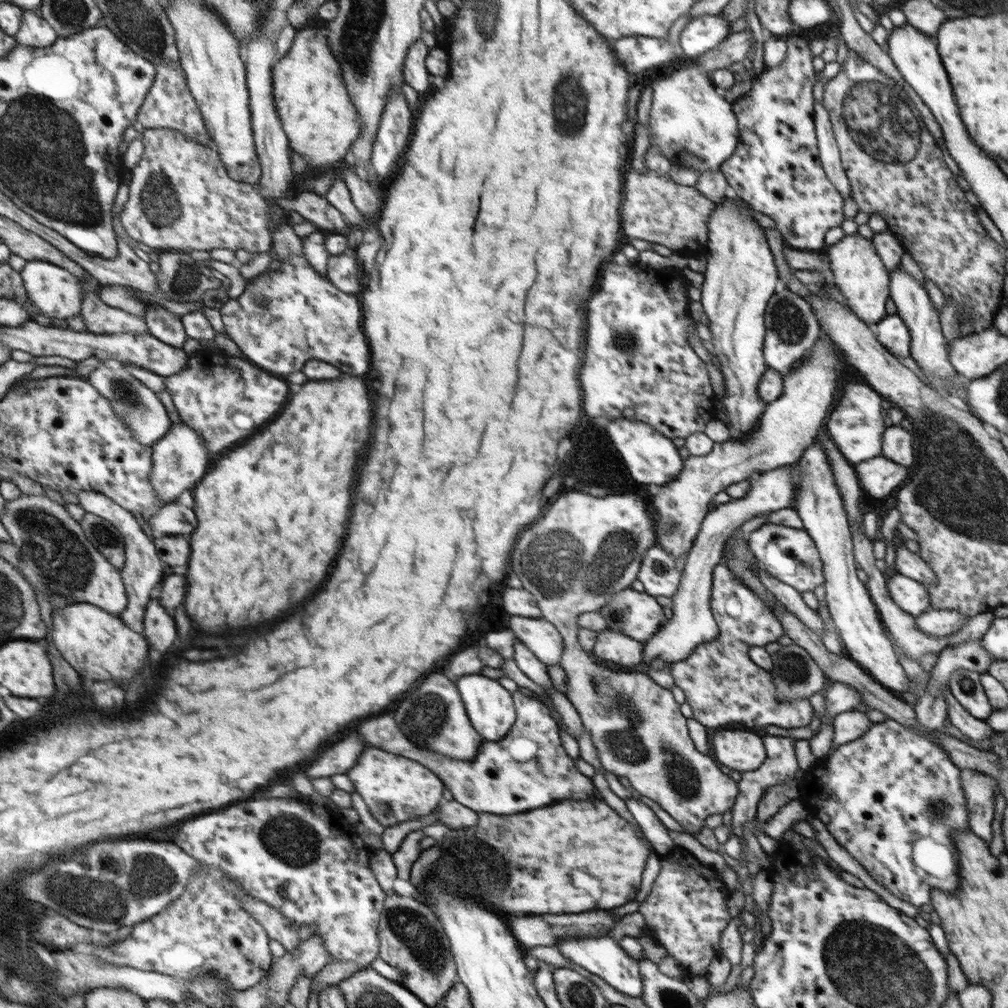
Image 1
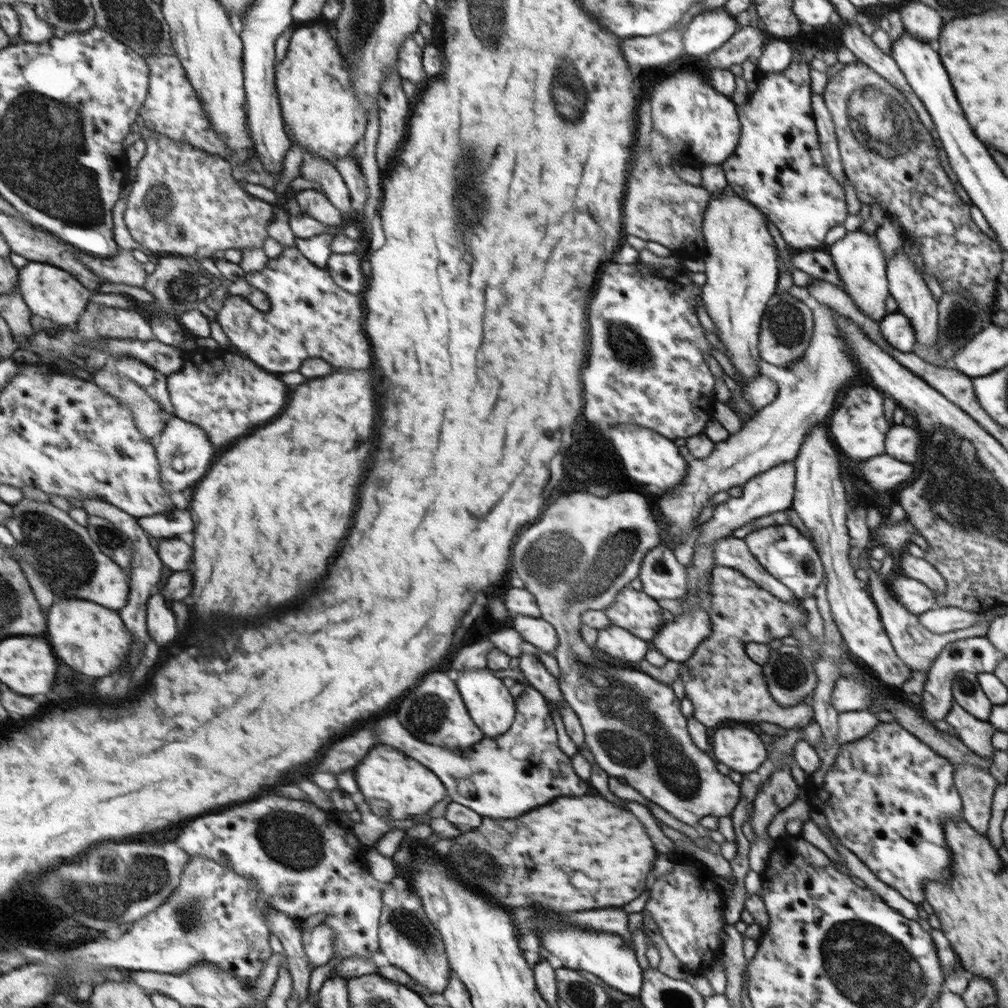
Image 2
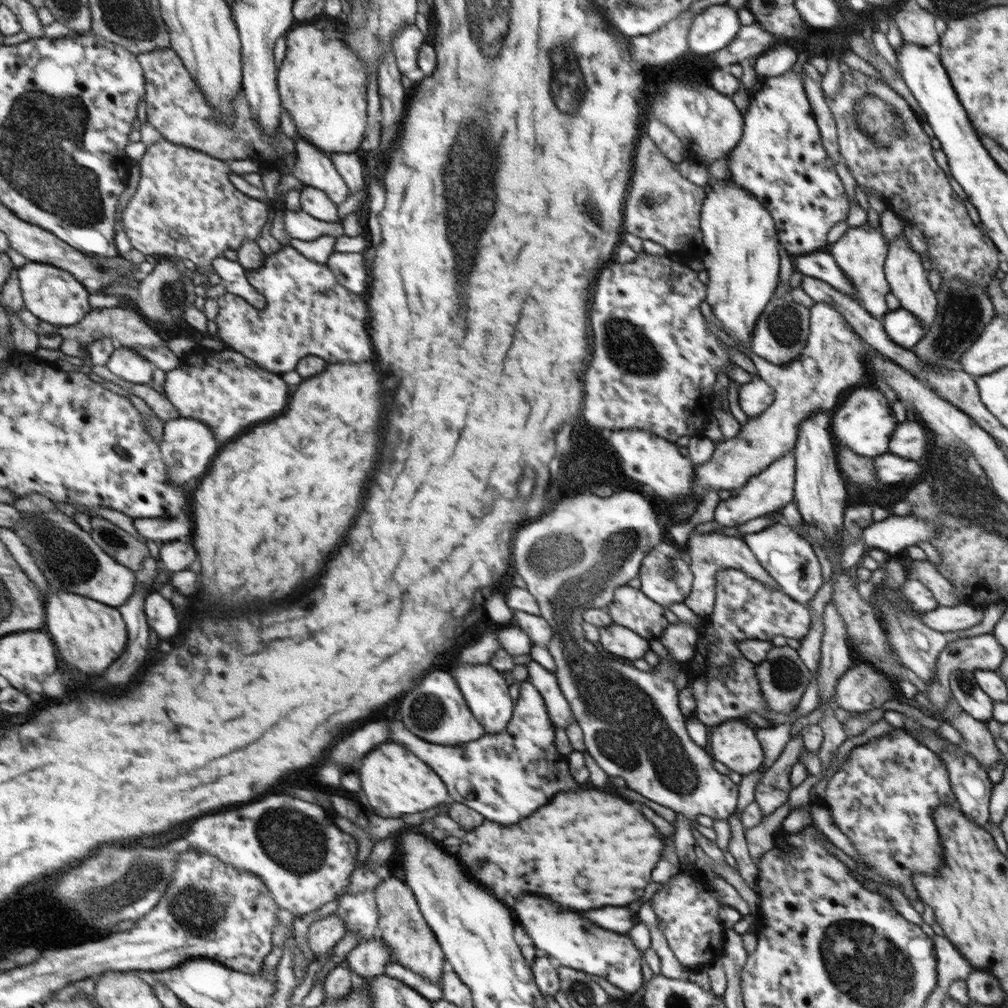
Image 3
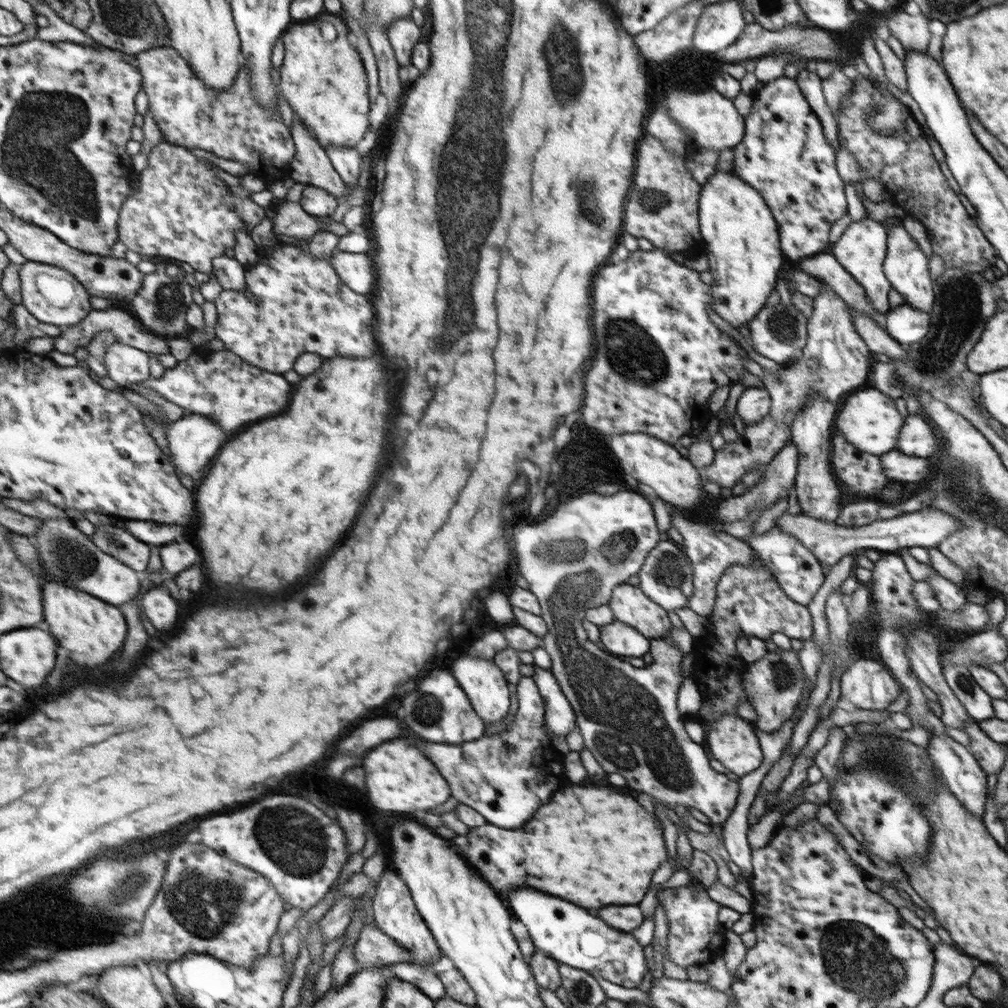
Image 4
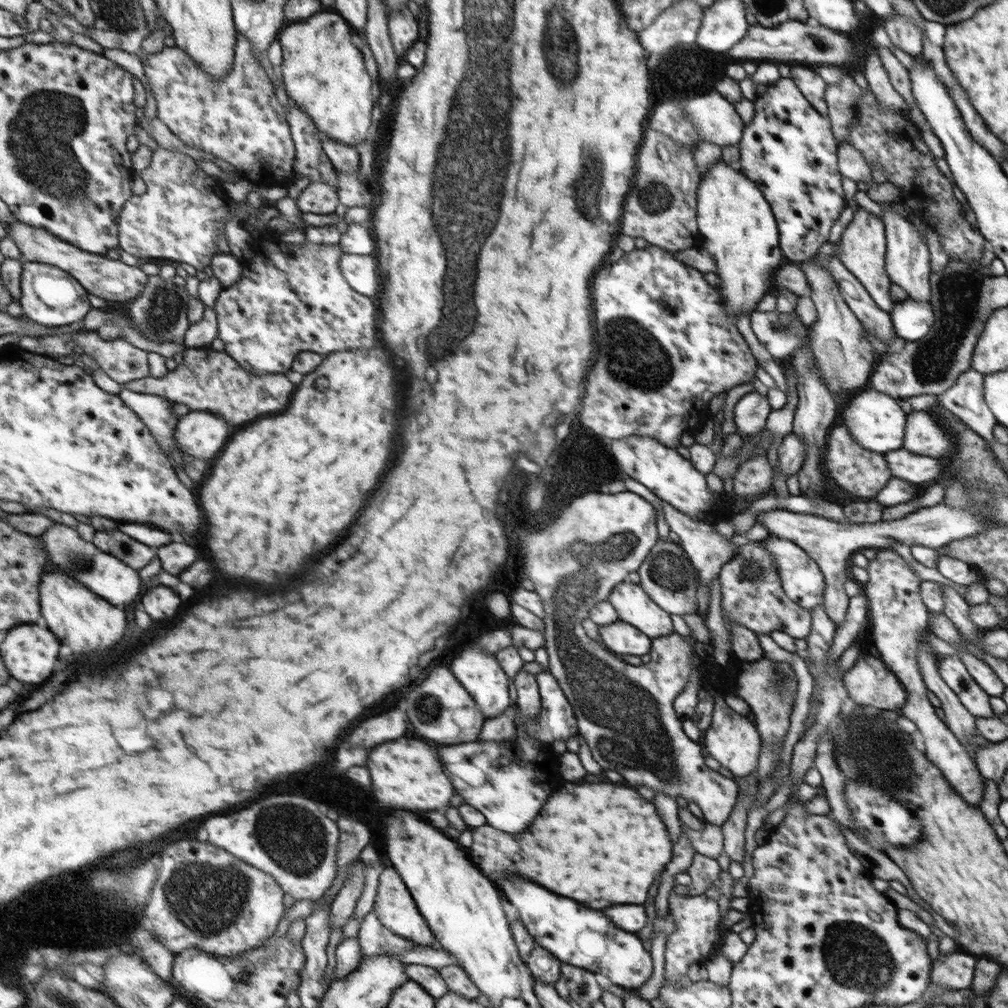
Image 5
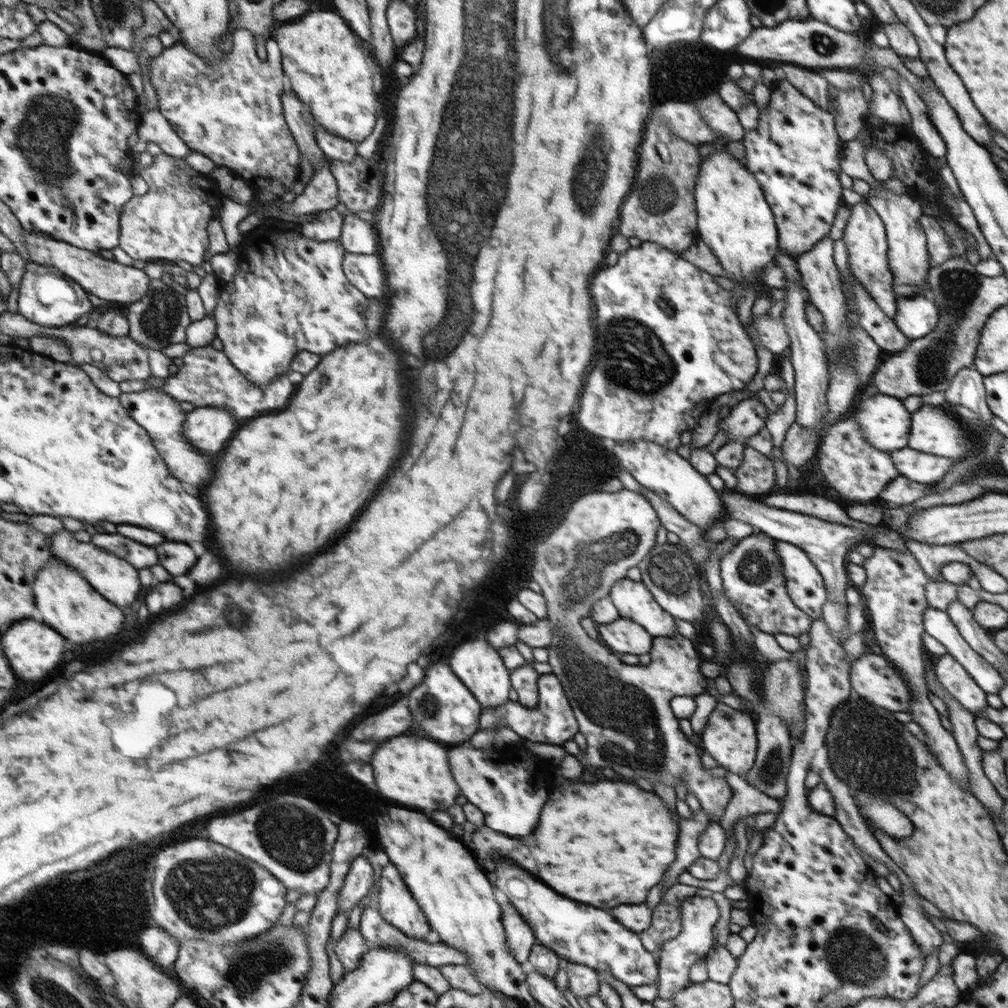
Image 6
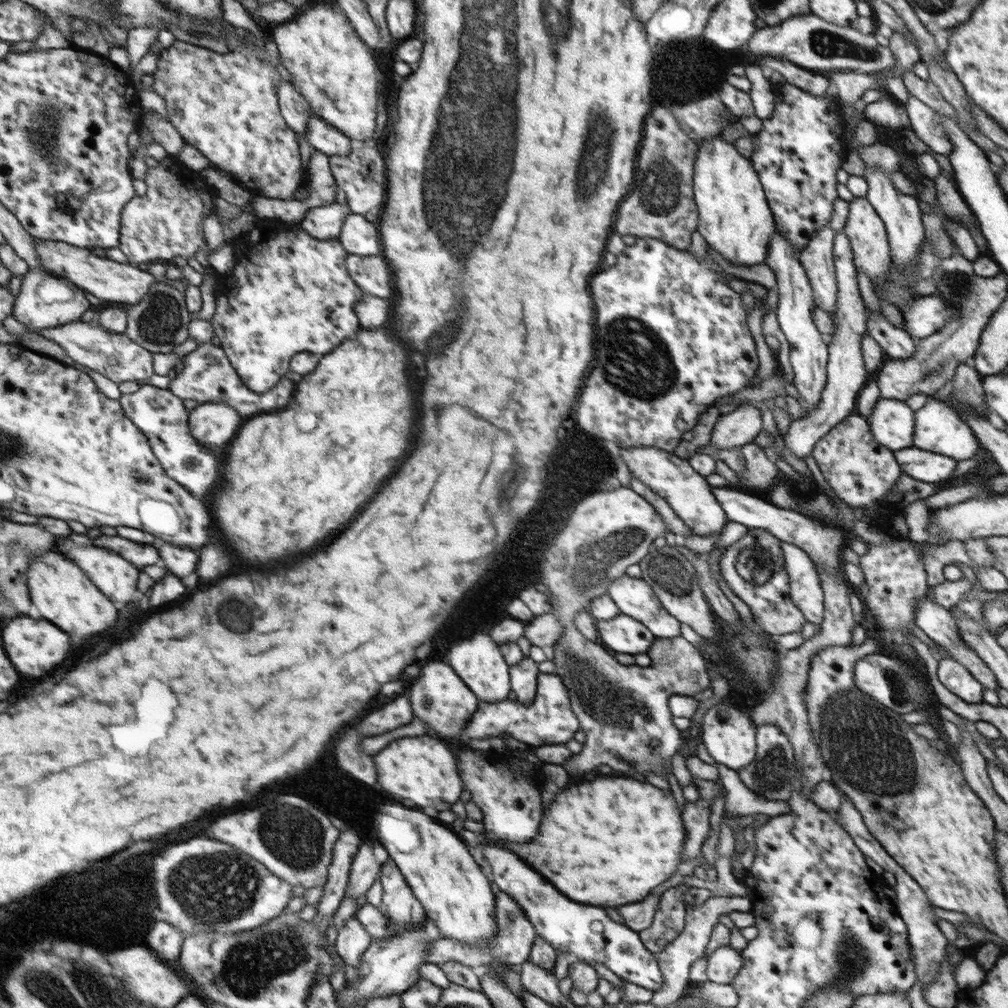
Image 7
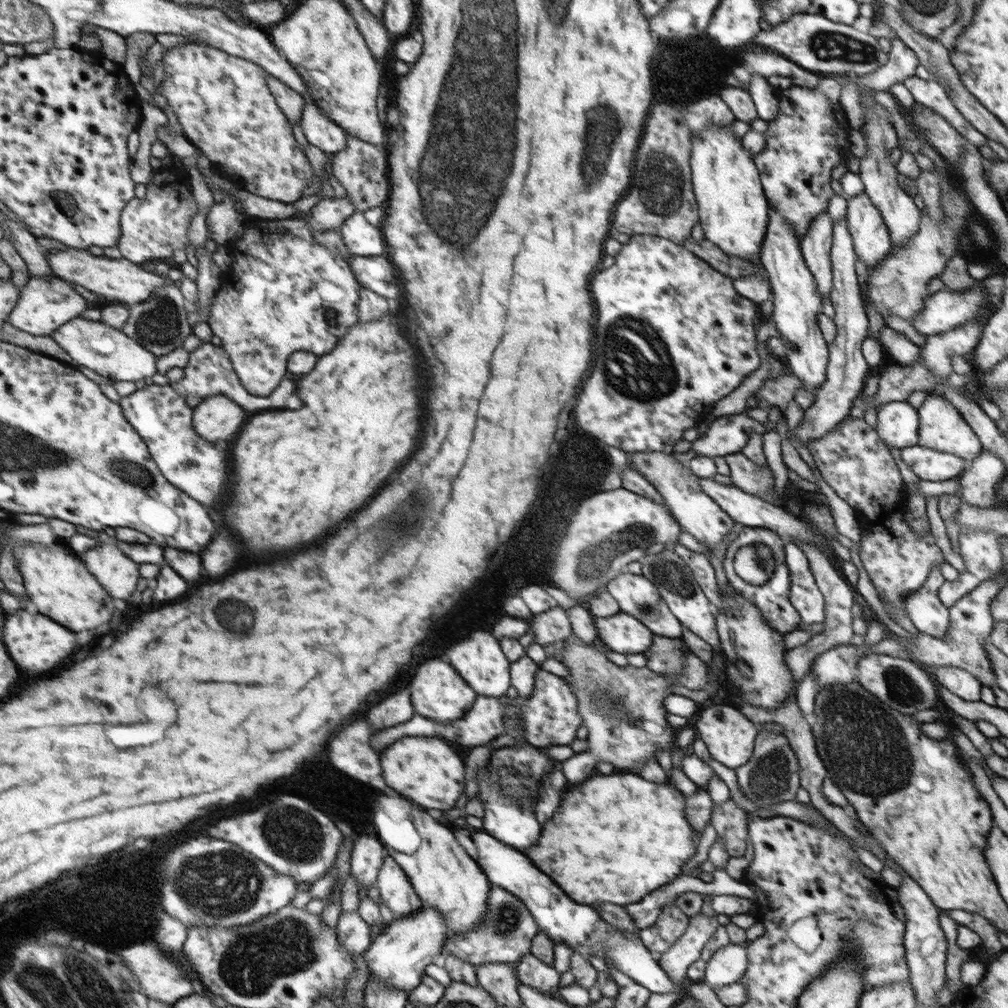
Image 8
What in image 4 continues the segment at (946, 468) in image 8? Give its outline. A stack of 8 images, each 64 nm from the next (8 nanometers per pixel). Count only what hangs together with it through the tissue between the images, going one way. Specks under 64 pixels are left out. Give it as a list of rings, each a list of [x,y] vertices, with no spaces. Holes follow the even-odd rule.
[[[895,448],[879,457],[888,481],[920,482],[920,480],[926,480],[931,474],[931,461],[927,458],[908,456]]]

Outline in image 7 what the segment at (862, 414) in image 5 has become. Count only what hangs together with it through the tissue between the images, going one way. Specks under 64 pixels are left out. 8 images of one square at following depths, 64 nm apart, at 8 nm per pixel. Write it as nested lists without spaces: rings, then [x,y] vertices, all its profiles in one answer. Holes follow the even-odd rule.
[[[878,397],[867,423],[875,441],[888,450],[914,446],[915,411],[905,401]]]

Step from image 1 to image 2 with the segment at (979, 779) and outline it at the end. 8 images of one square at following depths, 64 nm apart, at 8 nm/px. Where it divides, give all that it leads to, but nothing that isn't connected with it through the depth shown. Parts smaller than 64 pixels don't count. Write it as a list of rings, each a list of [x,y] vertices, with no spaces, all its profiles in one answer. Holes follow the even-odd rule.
[[[953,764],[956,768],[955,784],[963,799],[963,819],[976,829],[980,834],[986,834],[992,815],[993,797],[998,782],[991,776],[989,771],[982,770],[971,764]]]

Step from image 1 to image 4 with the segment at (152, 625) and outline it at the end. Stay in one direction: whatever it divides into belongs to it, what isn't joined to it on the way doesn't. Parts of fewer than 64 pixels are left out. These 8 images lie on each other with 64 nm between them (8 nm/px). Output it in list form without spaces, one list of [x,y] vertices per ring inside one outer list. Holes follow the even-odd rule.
[[[152,590],[146,594],[146,598],[143,598],[143,604],[146,608],[145,614],[150,616],[149,620],[152,620],[152,624],[158,630],[164,632],[176,630],[180,618],[180,602],[172,594],[164,590]]]

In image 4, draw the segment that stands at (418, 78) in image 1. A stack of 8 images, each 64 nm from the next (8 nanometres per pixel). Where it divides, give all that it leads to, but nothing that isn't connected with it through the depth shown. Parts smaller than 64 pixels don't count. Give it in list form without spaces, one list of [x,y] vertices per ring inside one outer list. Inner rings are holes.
[[[411,17],[398,18],[396,23],[390,25],[387,34],[398,64],[401,67],[412,66],[412,52],[415,51],[416,45],[420,44],[420,27]]]

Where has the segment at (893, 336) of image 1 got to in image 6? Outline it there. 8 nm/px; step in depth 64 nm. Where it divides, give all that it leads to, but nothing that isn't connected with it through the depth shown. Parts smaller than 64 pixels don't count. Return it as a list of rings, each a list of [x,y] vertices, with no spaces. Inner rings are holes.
[[[914,296],[911,298],[898,299],[898,314],[895,316],[894,321],[898,330],[906,338],[910,340],[922,339],[923,336],[930,334],[931,330],[939,322],[939,305],[928,301],[924,296]]]

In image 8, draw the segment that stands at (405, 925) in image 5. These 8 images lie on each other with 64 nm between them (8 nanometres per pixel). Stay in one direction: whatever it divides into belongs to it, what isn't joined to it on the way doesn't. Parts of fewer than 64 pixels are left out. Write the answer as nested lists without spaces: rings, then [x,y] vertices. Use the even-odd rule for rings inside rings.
[[[391,856],[383,860],[374,885],[380,889],[381,902],[390,908],[394,918],[410,916],[423,908],[424,902],[411,884],[410,877]]]

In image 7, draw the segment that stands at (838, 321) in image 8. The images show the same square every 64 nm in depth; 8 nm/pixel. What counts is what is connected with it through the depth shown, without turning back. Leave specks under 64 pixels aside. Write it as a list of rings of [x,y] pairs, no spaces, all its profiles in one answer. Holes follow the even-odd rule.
[[[843,230],[835,233],[833,238],[833,261],[835,264],[838,290],[836,291],[835,306],[835,330],[830,337],[831,360],[828,363],[828,384],[823,391],[821,402],[817,410],[809,412],[800,420],[792,421],[788,431],[783,436],[785,446],[798,458],[805,459],[812,454],[815,444],[833,426],[843,421],[849,414],[852,414],[856,406],[855,397],[865,387],[867,383],[867,370],[864,366],[861,338],[867,332],[867,316],[865,306],[858,290],[856,280],[857,267],[853,261],[851,241]]]

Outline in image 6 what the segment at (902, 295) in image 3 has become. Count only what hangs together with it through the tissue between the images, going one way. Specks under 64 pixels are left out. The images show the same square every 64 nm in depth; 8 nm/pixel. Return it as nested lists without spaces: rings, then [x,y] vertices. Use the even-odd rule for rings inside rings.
[[[878,191],[867,199],[868,203],[875,208],[875,211],[883,219],[887,231],[887,248],[890,250],[890,269],[894,276],[894,281],[898,284],[910,284],[919,286],[919,295],[924,296],[924,278],[930,268],[928,264],[928,251],[926,250],[926,238],[924,230],[918,224],[918,218],[922,216],[920,203],[910,198],[907,194],[896,195],[892,191]]]

